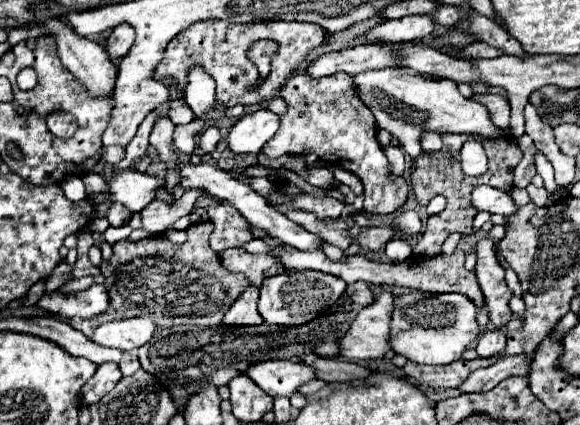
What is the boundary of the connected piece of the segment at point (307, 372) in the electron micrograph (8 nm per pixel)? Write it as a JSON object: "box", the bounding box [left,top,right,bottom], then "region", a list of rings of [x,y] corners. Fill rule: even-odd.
{"box":[246,361,314,397],"region":[[[260,361],[250,365],[246,375],[270,397],[290,397],[302,383],[314,379],[314,369],[292,361]]]}

